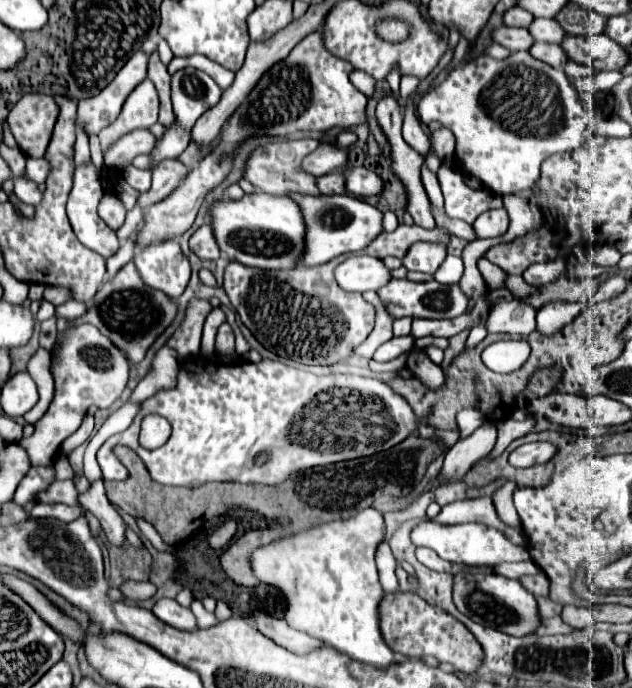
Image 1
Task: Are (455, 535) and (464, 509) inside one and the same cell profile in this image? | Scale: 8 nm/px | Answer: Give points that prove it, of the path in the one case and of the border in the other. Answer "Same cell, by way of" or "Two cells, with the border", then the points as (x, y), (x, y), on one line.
Two cells, with the border (434, 519), (434, 521), (448, 525), (464, 523), (484, 524), (499, 530), (513, 544), (526, 547)

